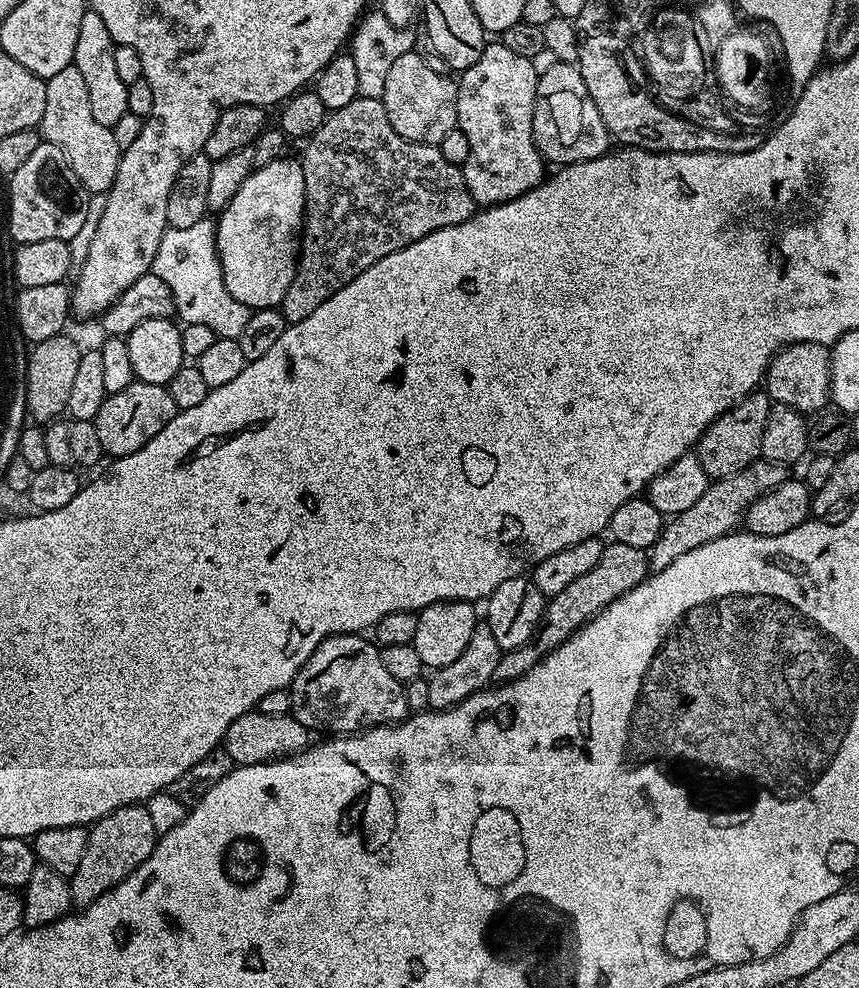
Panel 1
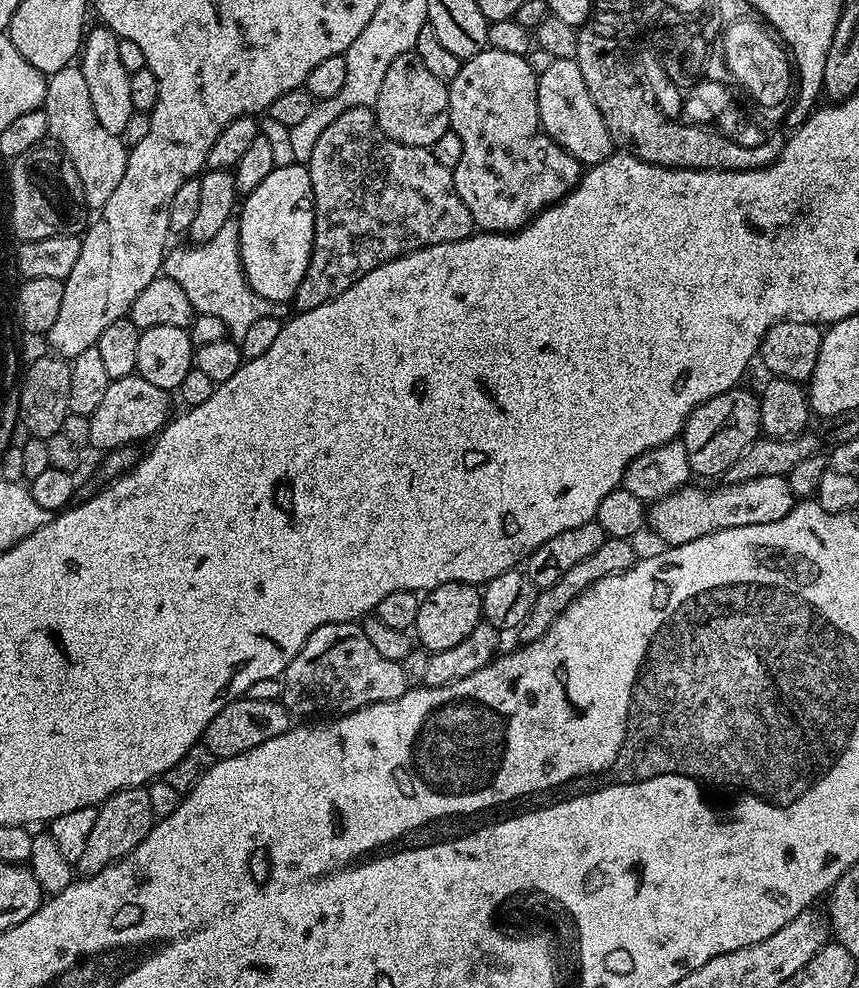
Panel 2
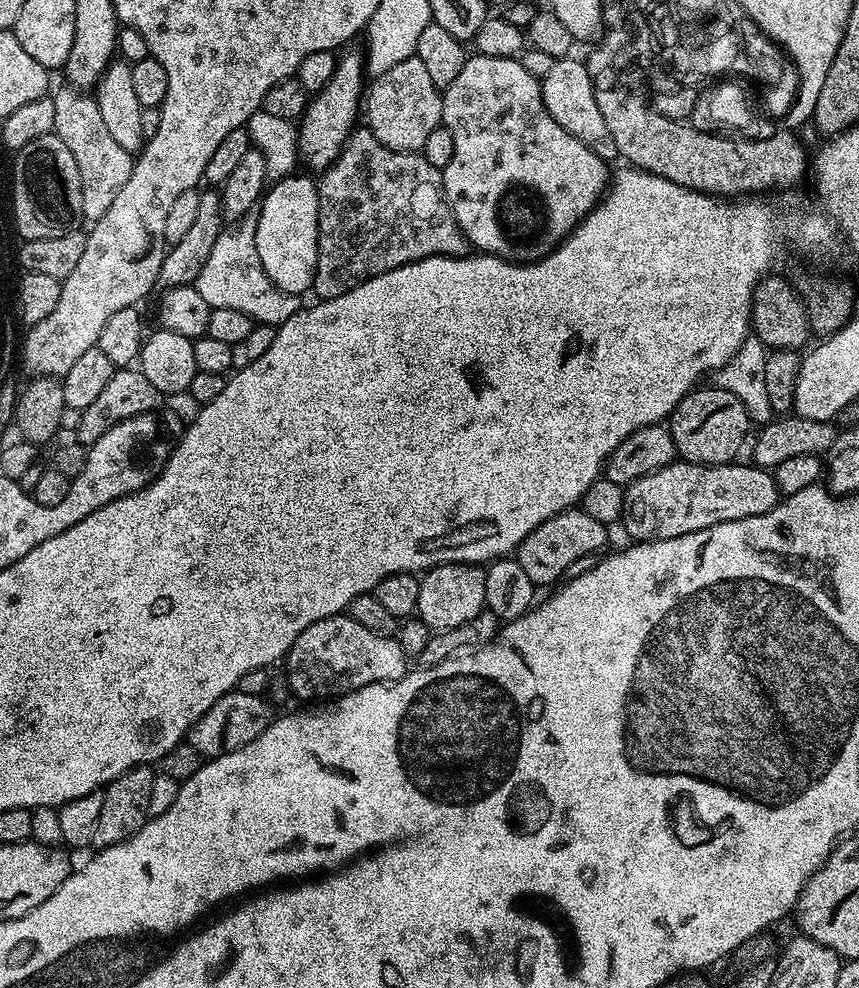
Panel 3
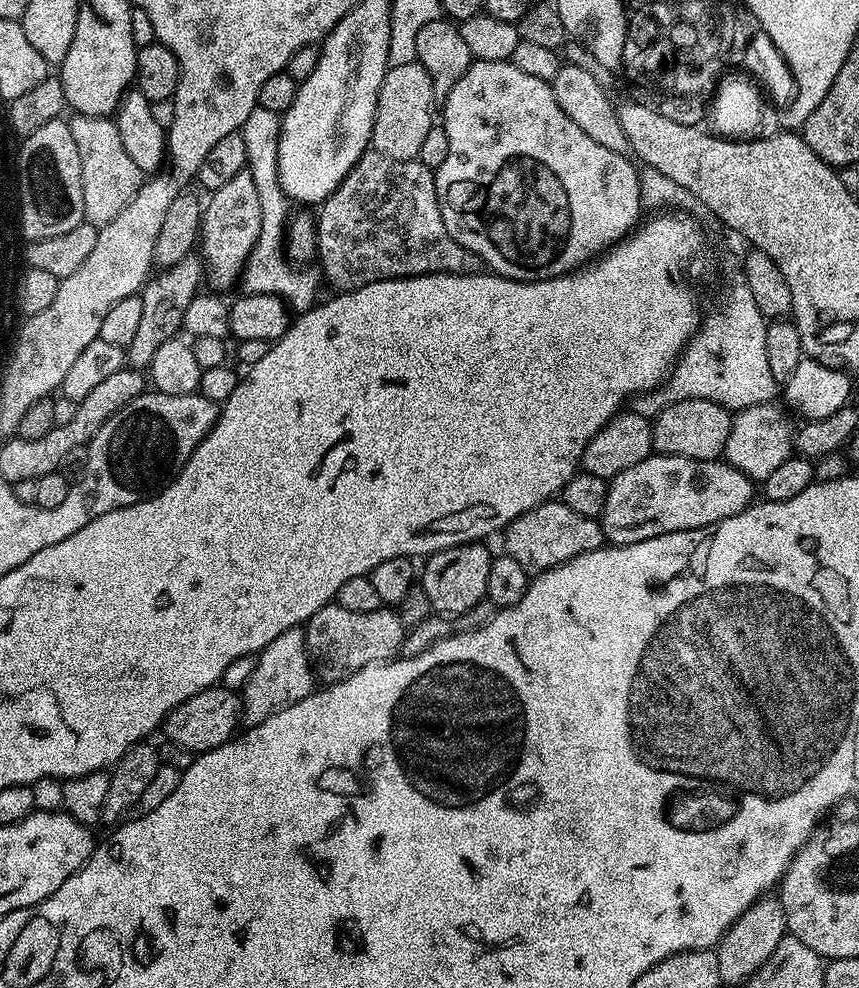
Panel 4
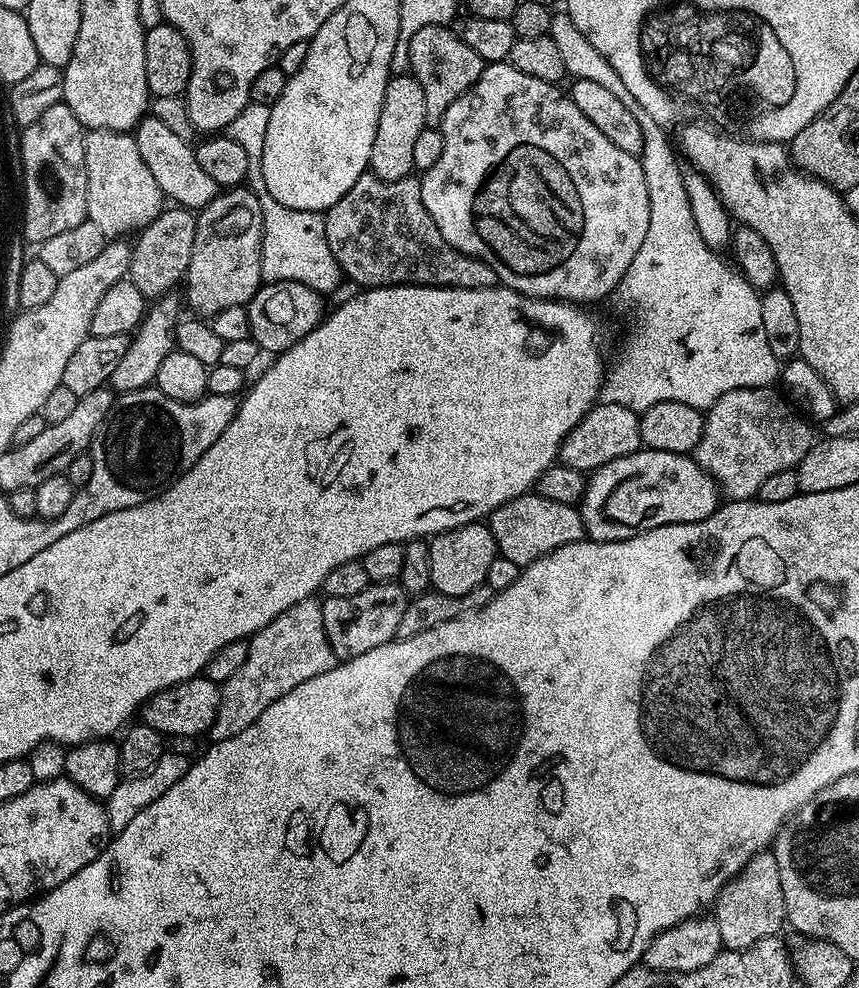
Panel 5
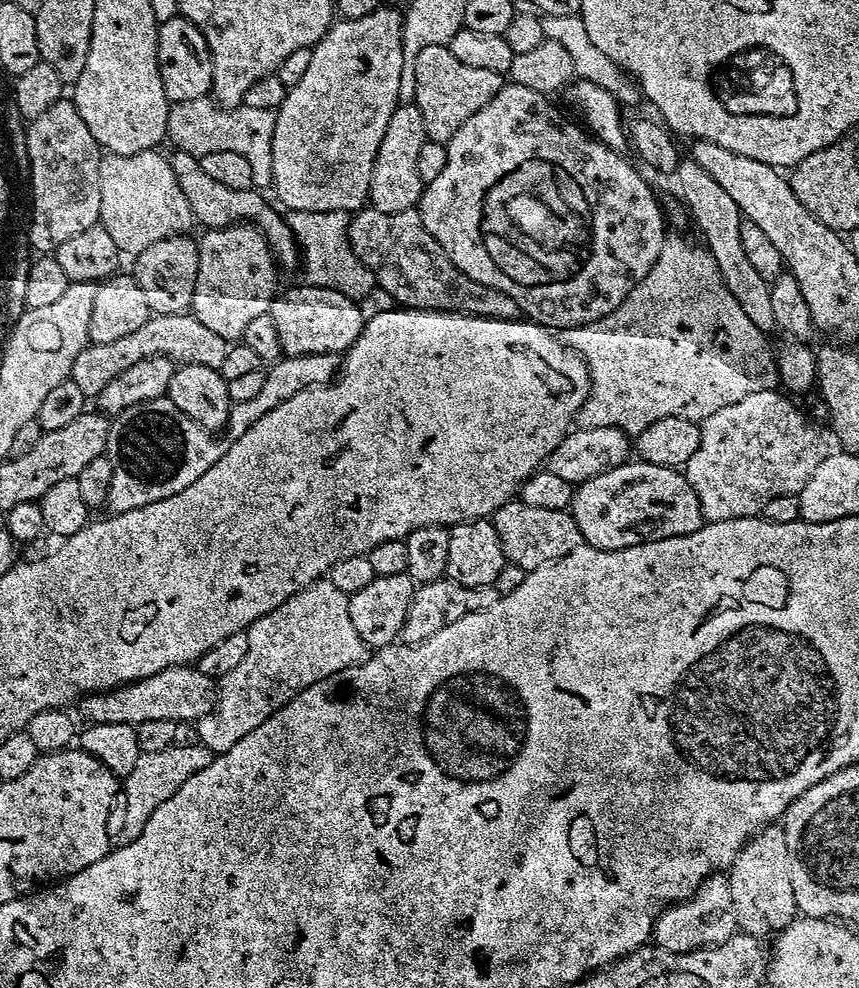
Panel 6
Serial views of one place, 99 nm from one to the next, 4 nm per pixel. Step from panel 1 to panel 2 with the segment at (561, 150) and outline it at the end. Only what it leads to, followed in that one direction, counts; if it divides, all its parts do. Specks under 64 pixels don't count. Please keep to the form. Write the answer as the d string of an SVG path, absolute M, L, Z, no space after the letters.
M556 60L545 72L539 73L536 81L538 94L538 114L544 132L558 146L562 146L581 165L591 166L602 162L613 155L614 145L606 130L606 122L602 122L602 114L598 114L598 106L594 106L594 98L590 98L590 90L586 90L586 81L582 78L582 70L578 70L575 60Z

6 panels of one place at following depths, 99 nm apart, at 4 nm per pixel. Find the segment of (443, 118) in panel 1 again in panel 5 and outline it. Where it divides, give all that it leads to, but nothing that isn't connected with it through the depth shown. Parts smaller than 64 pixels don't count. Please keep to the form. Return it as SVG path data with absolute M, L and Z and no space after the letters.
M396 74L386 86L382 114L378 114L378 134L374 134L370 170L379 180L401 180L413 175L414 141L428 124L426 98L422 86L410 74Z

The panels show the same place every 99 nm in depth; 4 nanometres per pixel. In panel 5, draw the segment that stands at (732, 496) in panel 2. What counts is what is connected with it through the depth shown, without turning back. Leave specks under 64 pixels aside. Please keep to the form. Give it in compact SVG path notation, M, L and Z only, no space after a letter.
M641 447L638 452L631 452L622 458L614 458L614 462L606 462L602 467L597 468L595 472L587 477L584 486L584 497L580 499L578 505L580 509L580 517L584 523L584 531L587 539L598 540L601 544L606 542L618 542L619 540L629 540L638 534L642 534L646 530L654 530L663 524L689 524L690 522L698 522L710 518L710 514L714 514L722 503L722 493L716 487L715 480L712 479L710 473L705 472L691 455L683 452L667 452L666 450L654 450L653 448Z

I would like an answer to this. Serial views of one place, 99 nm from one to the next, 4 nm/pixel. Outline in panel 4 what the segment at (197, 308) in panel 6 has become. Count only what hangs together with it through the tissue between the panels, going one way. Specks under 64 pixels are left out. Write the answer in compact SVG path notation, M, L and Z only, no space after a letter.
M251 171L239 172L231 179L227 186L221 186L217 192L211 193L203 205L204 216L200 220L200 238L198 252L204 262L204 275L209 289L224 290L220 288L237 287L238 281L243 277L244 266L248 263L248 255L258 242L262 230L262 202L258 202L258 186L252 181Z

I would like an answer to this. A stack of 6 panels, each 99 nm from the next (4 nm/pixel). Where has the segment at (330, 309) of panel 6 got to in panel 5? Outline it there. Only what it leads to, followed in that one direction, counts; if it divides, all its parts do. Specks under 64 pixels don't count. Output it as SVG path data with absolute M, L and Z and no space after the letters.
M264 282L248 305L248 330L250 336L265 353L279 354L294 346L310 330L320 325L326 315L325 297L302 286L302 282Z

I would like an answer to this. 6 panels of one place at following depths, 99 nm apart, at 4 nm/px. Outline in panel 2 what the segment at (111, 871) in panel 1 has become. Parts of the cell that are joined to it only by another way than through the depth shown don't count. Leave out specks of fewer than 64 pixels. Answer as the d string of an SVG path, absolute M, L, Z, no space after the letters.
M147 787L118 790L96 808L94 827L90 830L90 839L82 849L82 858L78 858L74 866L75 871L84 876L92 876L110 866L115 860L122 859L134 850L134 846L144 841L146 834L150 834L153 823L154 817L150 810L150 794Z

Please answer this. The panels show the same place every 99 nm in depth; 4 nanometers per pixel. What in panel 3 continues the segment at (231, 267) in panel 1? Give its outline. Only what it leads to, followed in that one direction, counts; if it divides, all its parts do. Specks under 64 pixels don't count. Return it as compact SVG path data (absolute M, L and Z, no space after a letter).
M300 175L284 176L275 181L265 191L255 213L254 239L262 270L278 290L291 296L300 296L311 289L318 262L320 190L315 179Z

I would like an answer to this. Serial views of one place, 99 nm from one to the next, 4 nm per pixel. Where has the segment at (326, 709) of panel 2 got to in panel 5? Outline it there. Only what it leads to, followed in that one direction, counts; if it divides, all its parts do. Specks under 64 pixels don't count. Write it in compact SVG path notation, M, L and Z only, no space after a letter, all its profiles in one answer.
M396 582L369 583L368 588L354 598L328 596L323 601L324 629L336 657L341 661L353 660L358 654L374 650L374 646L397 639L398 622L402 622L402 614L406 614L409 599Z

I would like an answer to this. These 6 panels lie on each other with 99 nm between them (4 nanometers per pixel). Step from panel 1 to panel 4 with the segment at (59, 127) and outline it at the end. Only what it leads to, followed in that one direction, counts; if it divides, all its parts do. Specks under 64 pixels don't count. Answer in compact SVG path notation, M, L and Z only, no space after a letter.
M73 115L68 120L70 134L74 134L74 143L78 145L78 158L82 162L82 206L84 219L87 223L95 224L102 229L114 218L118 218L120 211L138 194L138 190L146 179L145 173L138 170L138 165L126 154L126 146L122 146L122 138L118 134L115 119L106 116Z

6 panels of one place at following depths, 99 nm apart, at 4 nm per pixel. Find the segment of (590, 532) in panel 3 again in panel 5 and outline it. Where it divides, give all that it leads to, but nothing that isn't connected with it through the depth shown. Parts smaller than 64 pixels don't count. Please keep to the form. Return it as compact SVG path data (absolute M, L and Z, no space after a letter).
M525 494L506 502L487 517L486 523L496 539L497 553L521 566L533 564L556 548L577 544L586 536L579 507L550 502L550 498L539 494Z

